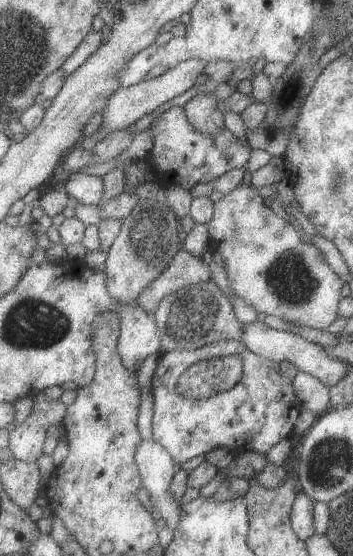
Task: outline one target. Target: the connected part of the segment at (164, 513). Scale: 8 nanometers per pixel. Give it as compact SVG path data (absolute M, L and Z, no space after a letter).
M154 437L142 439L137 450L137 463L143 486L156 503L156 514L174 530L181 519L181 506L171 495L170 483L178 468L173 456Z

